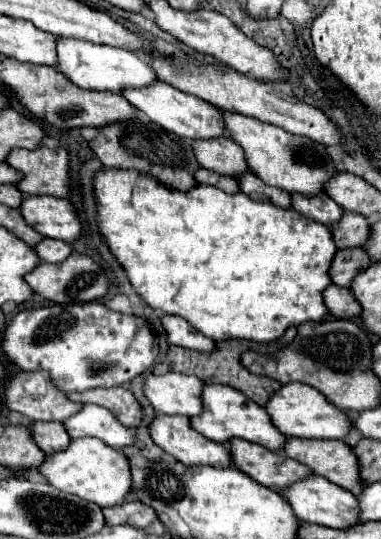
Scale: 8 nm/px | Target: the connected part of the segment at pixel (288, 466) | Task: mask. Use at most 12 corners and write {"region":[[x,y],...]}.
{"region":[[239,438],[233,466],[271,490],[311,474],[281,452]]}

